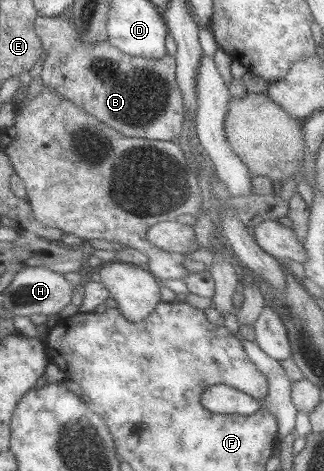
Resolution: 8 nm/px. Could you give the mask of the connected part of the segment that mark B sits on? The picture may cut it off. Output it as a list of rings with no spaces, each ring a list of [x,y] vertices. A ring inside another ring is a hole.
[[[40,16],[35,21],[35,29],[42,41],[45,60],[40,73],[44,87],[50,87],[60,97],[64,97],[85,110],[99,122],[107,124],[126,137],[143,140],[176,141],[181,136],[186,121],[184,97],[176,80],[176,56],[165,54],[160,58],[146,58],[123,53],[108,39],[98,44],[82,44],[75,29],[72,16]]]

